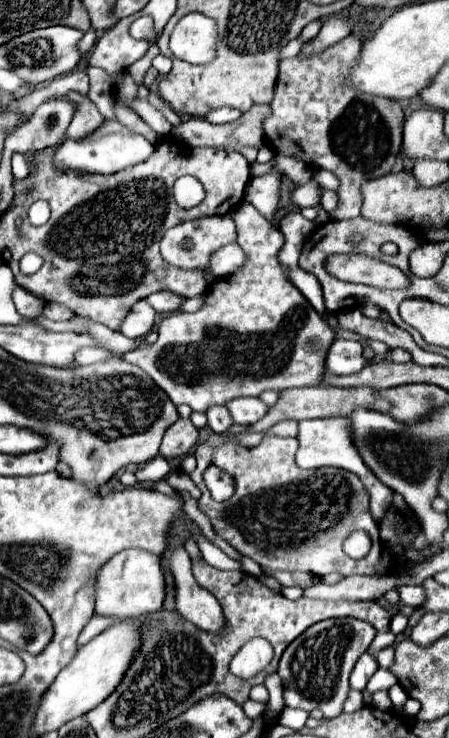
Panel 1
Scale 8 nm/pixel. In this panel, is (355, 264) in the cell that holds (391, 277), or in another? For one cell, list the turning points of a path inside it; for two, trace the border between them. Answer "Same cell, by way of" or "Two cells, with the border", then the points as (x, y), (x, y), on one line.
Same cell, by way of (374, 267)

